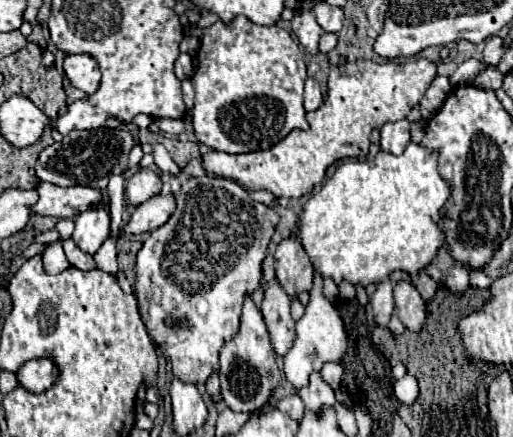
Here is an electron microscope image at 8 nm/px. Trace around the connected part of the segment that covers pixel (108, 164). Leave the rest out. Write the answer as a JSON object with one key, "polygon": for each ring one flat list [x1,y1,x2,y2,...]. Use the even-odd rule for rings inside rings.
{"polygon":[[126,127,72,131,60,143,52,143,40,153,36,161,36,179,38,183,54,183,62,187,88,185,96,189,106,189,112,175,120,175,128,169,128,155,134,145,136,141]]}

